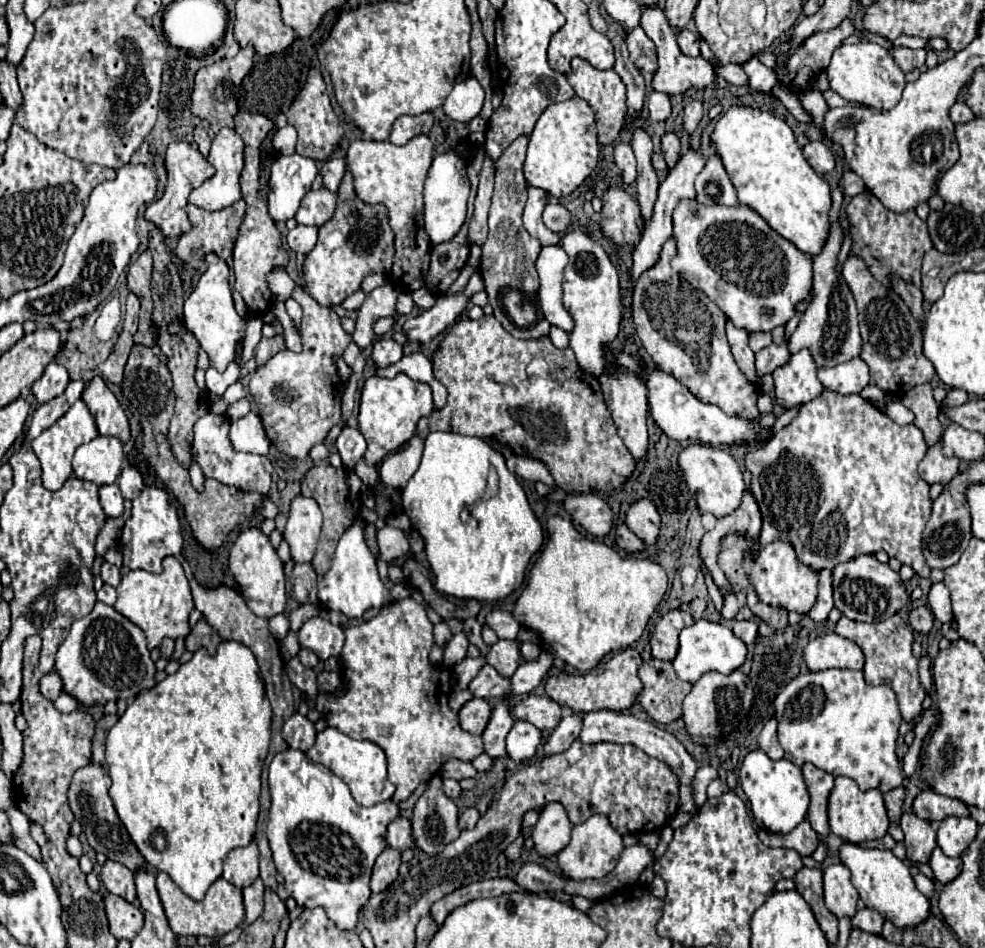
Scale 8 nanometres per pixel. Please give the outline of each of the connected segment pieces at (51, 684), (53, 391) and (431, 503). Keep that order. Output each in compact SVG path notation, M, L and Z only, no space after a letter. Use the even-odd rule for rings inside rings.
M50 672L42 678L40 684L40 692L48 698L48 700L56 700L62 694L62 678L58 672Z
M56 362L48 364L42 378L34 382L32 386L32 394L36 396L38 404L44 404L44 402L50 402L52 398L58 398L66 386L68 386L70 378L68 378L68 370Z
M432 432L426 438L424 456L416 474L402 490L402 504L412 528L416 528L424 538L424 548L434 574L436 590L456 598L494 602L510 596L522 586L532 556L544 543L542 526L528 506L522 486L518 484L514 474L508 472L504 456L490 448L482 438L470 438L452 432ZM490 470L496 470L498 474L498 490L492 498L484 500L482 496Z

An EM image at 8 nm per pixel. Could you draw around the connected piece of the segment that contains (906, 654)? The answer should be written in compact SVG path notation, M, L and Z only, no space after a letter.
M894 614L892 618L878 622L878 624L854 622L854 620L848 620L846 616L842 616L834 632L856 642L862 648L862 652L866 656L866 666L864 666L866 682L874 684L874 686L876 684L892 686L892 690L898 696L902 718L906 722L910 722L916 714L920 714L922 700L926 698L926 694L922 692L922 686L918 680L918 660L912 654L912 628L910 628L910 624L906 624L898 614Z

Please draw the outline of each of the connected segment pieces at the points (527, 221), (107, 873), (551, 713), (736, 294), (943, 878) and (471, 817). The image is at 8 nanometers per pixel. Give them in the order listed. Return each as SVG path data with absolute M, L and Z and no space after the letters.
M528 188L528 202L524 208L524 228L542 242L542 246L550 246L550 244L558 244L560 238L556 232L552 232L550 228L544 226L542 222L542 210L546 206L548 194L540 188Z
M108 860L108 862L102 866L100 880L102 880L102 884L106 886L106 890L108 890L110 894L122 896L122 898L128 900L128 902L134 902L134 900L136 900L134 876L132 876L132 872L130 872L126 866Z
M528 694L512 706L512 714L518 720L526 720L540 730L554 730L562 720L562 708L548 696Z
M680 200L672 214L676 256L672 258L672 270L688 280L696 290L708 294L728 320L736 328L744 328L748 334L772 332L778 326L786 326L796 314L796 306L808 298L812 290L812 260L804 252L798 252L794 244L782 238L768 222L748 206L722 206L700 204L696 200Z
M934 848L932 856L930 856L930 868L934 870L934 876L940 884L948 884L960 874L962 860L960 858L948 858L942 854L940 848Z
M468 808L468 810L460 816L460 828L462 828L462 830L472 830L472 828L476 826L478 818L480 818L478 810L476 810L476 808Z

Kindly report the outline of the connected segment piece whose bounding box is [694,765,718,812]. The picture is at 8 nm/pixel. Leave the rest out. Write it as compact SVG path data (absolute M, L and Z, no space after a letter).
M710 765L702 766L698 770L698 776L694 778L694 801L696 804L696 812L702 808L704 802L708 799L706 793L706 786L718 778L718 770L712 768Z

